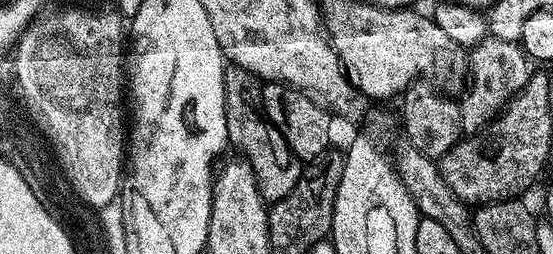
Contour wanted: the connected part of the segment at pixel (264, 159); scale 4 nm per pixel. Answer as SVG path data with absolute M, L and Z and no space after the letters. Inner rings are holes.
M228 66L223 72L225 77L225 103L227 105L227 138L232 148L237 147L238 151L250 164L259 186L259 192L262 193L264 200L268 204L281 201L281 197L288 195L293 190L293 185L297 185L297 181L303 175L305 166L304 160L297 157L297 153L293 153L293 149L289 149L289 145L285 141L285 137L281 133L281 129L277 129L271 124L271 120L263 114L263 85L264 80L246 71L244 67Z

